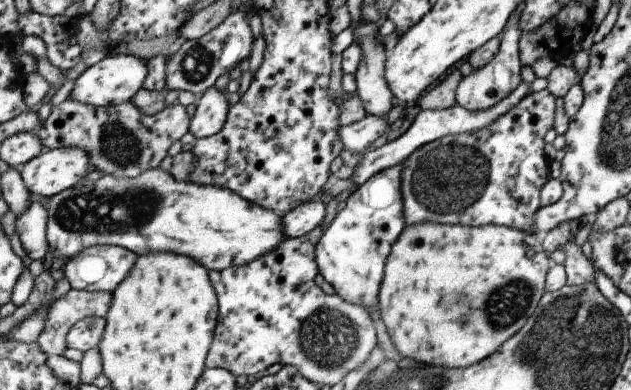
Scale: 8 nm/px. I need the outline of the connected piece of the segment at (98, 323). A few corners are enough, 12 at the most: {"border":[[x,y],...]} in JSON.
{"border":[[85,317],[67,333],[68,348],[87,352],[104,338],[106,317]]}

